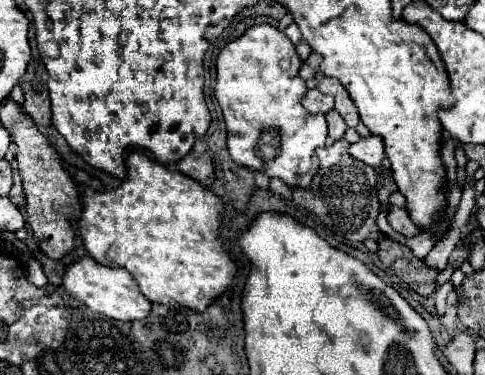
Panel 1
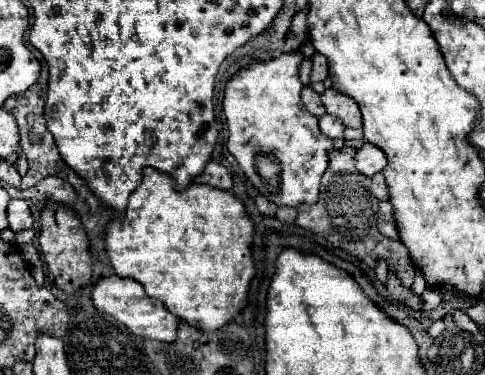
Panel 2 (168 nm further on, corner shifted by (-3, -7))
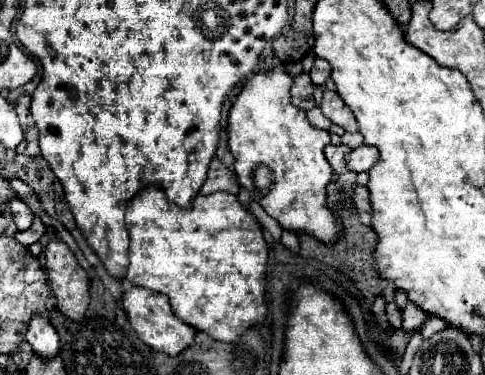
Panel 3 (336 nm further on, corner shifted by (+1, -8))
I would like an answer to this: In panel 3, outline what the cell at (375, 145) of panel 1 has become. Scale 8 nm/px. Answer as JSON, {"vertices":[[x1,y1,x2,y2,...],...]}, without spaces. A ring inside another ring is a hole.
{"vertices":[[362,144,362,146,354,148,350,154,346,154,346,164,356,174,368,172,376,162,378,162,378,150,374,146]]}

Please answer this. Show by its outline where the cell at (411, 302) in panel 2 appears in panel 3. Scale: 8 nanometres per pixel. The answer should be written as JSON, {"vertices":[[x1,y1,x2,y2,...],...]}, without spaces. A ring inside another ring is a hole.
{"vertices":[[394,302,386,306,386,314,388,314,390,326,394,326,394,328,400,328,402,326,402,310]]}

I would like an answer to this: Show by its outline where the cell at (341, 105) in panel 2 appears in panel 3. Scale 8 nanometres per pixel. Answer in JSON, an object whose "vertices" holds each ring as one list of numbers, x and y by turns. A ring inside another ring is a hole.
{"vertices":[[326,90,326,92,324,92,324,98,322,98,322,104,320,104,320,110,322,110,334,124,342,126,346,132,356,132,356,130,358,130,352,110,344,104,344,100,340,100,338,92]]}

